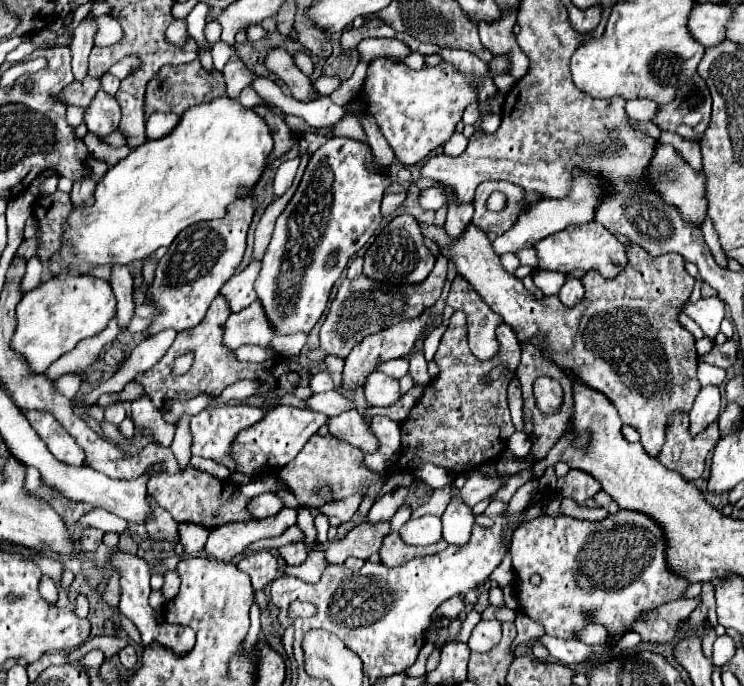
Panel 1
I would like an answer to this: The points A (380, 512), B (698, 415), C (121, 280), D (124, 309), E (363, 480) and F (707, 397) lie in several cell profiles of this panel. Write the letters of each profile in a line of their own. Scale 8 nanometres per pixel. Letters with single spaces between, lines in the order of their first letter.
A
B F
C D
E

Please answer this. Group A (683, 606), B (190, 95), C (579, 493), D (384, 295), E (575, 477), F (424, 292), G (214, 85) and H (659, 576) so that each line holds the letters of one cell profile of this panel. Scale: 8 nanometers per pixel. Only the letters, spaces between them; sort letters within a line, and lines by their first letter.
A
B G
C E
D F
H

